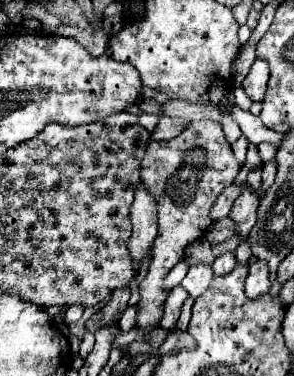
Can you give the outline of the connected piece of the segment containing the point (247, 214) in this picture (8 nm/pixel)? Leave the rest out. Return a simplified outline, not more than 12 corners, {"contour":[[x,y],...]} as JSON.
{"contour":[[246,188],[230,218],[236,234],[248,236],[256,224],[260,198]]}

